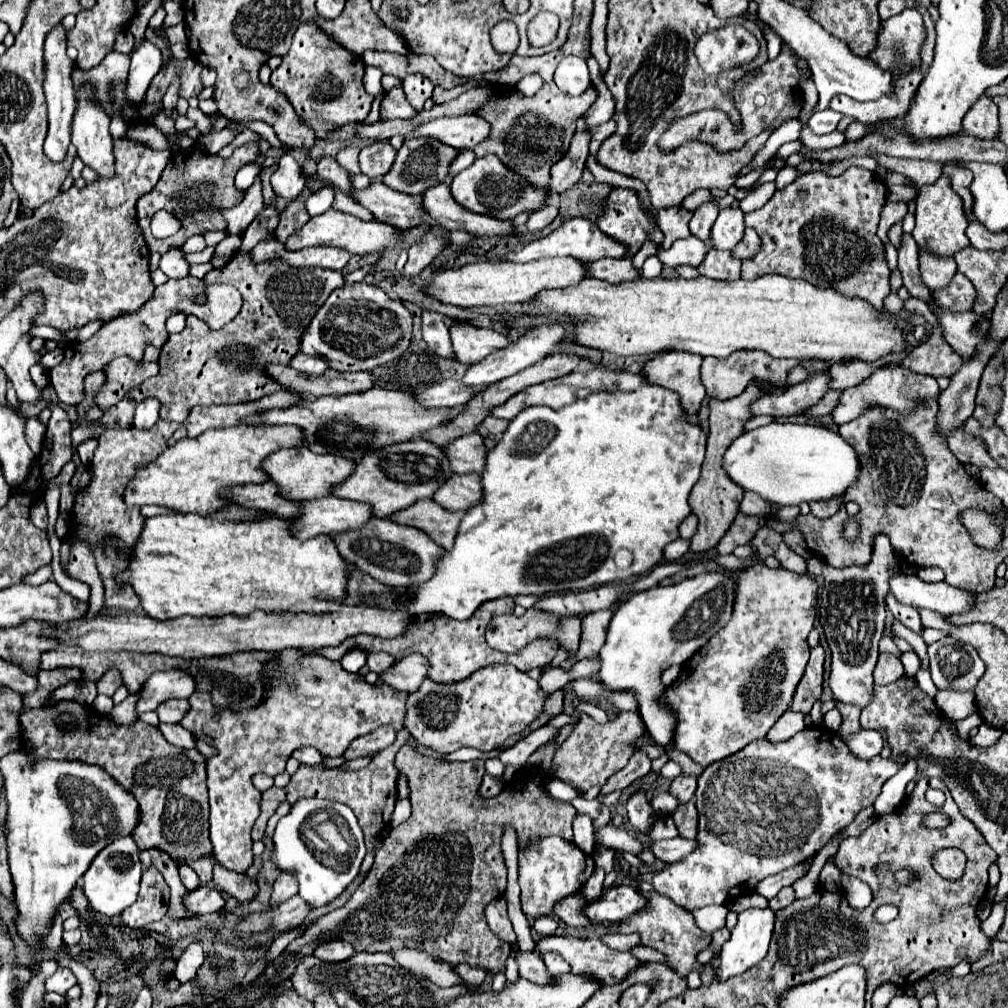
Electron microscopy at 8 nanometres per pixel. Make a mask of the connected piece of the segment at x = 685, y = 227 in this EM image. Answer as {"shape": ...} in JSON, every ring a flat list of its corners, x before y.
{"shape":[[683,206,675,208,665,208,665,210,655,210,657,214,657,224,663,232,663,248,669,248,675,240,689,236,689,222,691,222,691,212,685,210]]}

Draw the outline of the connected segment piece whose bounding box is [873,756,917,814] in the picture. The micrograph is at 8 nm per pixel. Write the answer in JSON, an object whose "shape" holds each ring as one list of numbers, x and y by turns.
{"shape":[[917,756,907,760,905,766,893,778,889,778,889,782,885,782,881,794,877,796,877,802,873,804,875,812,889,814,895,808,899,808,899,804,905,798,905,786,909,784,909,780,915,778,915,774,917,774]]}

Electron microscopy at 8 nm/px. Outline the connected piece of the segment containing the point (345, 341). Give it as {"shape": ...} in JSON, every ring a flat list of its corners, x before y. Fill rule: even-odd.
{"shape":[[357,282,333,290,303,334,301,350,323,356,337,372,373,370,405,354,411,342,411,328,413,316,401,300,391,300,377,286]]}

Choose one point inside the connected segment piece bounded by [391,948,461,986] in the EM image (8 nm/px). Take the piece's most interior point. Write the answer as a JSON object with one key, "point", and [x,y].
{"point":[439,972]}

